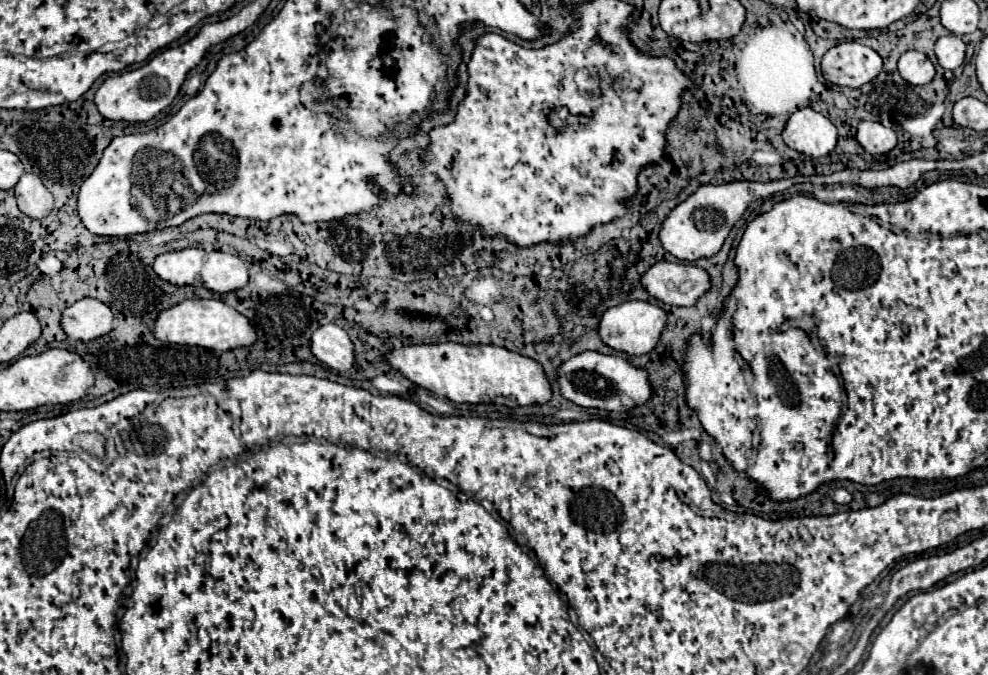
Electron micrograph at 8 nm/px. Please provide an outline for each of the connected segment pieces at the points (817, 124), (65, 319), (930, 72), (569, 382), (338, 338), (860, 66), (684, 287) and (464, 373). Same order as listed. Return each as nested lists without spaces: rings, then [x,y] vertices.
[[[813,109],[795,111],[783,131],[783,139],[791,149],[811,157],[829,155],[837,145],[837,137],[837,127]]]
[[[85,297],[63,311],[61,325],[69,339],[91,341],[107,335],[113,329],[113,319],[115,315],[105,303]]]
[[[907,51],[899,59],[899,73],[911,85],[925,85],[935,77],[935,67],[927,55],[919,51]]]
[[[585,351],[585,353],[579,353],[579,355],[571,357],[569,361],[565,361],[559,367],[559,389],[565,399],[569,399],[581,407],[595,407],[595,409],[605,409],[605,411],[629,411],[651,399],[651,381],[647,381],[645,369],[631,365],[623,357],[603,355],[597,351]]]
[[[333,323],[323,325],[313,333],[311,351],[319,361],[339,373],[345,373],[355,365],[353,341],[341,327]]]
[[[845,41],[831,47],[821,59],[825,81],[839,87],[861,87],[873,81],[883,69],[879,53],[857,41]]]
[[[655,263],[641,279],[647,291],[665,305],[695,305],[711,289],[711,277],[705,269],[685,263]]]
[[[407,345],[403,349],[391,351],[387,359],[415,385],[455,403],[495,403],[507,407],[525,407],[545,405],[553,397],[551,381],[539,361],[495,345]]]

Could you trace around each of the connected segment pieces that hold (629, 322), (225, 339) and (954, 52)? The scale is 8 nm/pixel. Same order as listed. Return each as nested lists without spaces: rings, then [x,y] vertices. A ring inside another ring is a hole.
[[[627,301],[603,313],[599,323],[599,335],[609,347],[617,351],[623,351],[627,355],[645,355],[659,343],[659,333],[663,333],[665,321],[667,321],[665,309],[649,301]]]
[[[187,299],[179,305],[163,311],[155,325],[153,335],[163,343],[177,345],[197,345],[213,351],[231,351],[237,347],[249,347],[255,343],[255,327],[247,317],[243,317],[233,307],[219,299]]]
[[[945,35],[935,43],[935,55],[941,67],[957,69],[965,59],[965,43],[955,35]]]

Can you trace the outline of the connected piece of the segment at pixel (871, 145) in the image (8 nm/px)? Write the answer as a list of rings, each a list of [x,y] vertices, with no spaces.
[[[861,121],[857,129],[857,141],[871,155],[889,153],[897,145],[897,135],[893,129],[883,127],[881,123]]]

